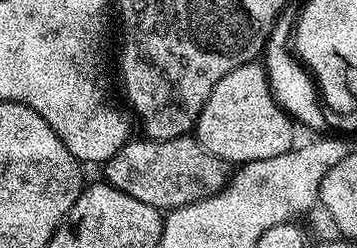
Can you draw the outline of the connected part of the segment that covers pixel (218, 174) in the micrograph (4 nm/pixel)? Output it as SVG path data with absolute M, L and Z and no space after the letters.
M191 135L176 139L132 138L107 160L105 170L106 182L111 186L129 193L129 197L137 197L137 201L145 201L145 205L158 207L163 213L213 197L226 187L229 178L228 163L206 151Z

